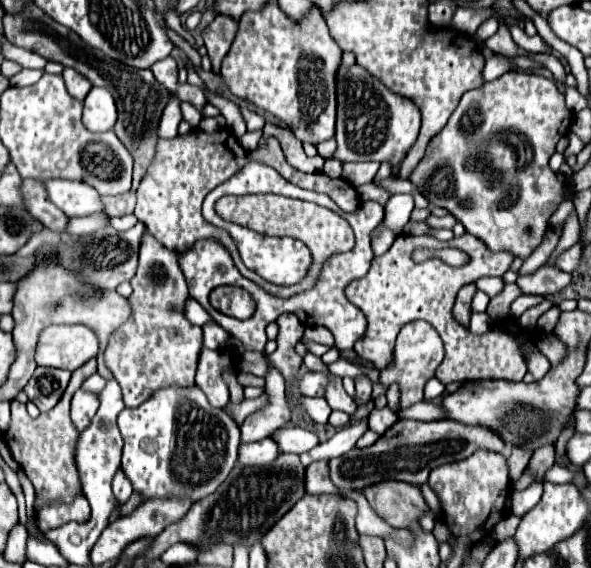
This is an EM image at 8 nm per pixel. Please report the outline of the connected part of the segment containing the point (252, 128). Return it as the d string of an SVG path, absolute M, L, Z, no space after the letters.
M242 108L242 116L244 116L246 124L248 124L248 132L258 132L258 130L264 128L264 118L258 116L256 112L250 112L250 110Z

